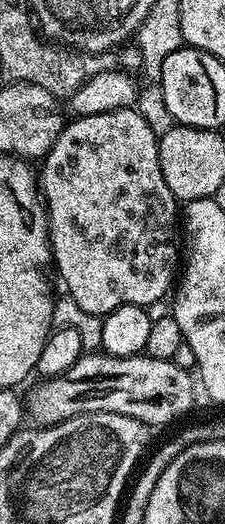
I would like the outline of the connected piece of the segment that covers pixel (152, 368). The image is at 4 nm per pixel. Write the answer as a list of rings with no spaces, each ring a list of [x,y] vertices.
[[[105,351],[87,352],[58,377],[39,380],[27,396],[24,409],[31,422],[39,426],[59,425],[81,413],[115,413],[128,415],[147,427],[166,425],[182,417],[194,405],[196,381],[174,361],[137,357],[112,357]]]

